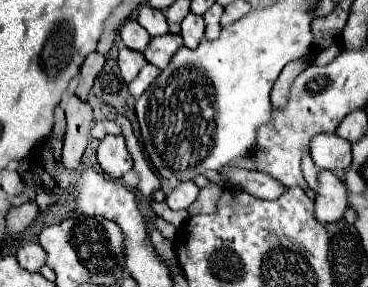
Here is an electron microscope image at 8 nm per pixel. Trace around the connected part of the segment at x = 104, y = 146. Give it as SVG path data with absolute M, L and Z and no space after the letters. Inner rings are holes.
M113 134L105 136L99 142L97 158L99 158L103 172L109 174L111 178L121 178L127 170L133 168L133 158L127 152L123 136L113 136Z

